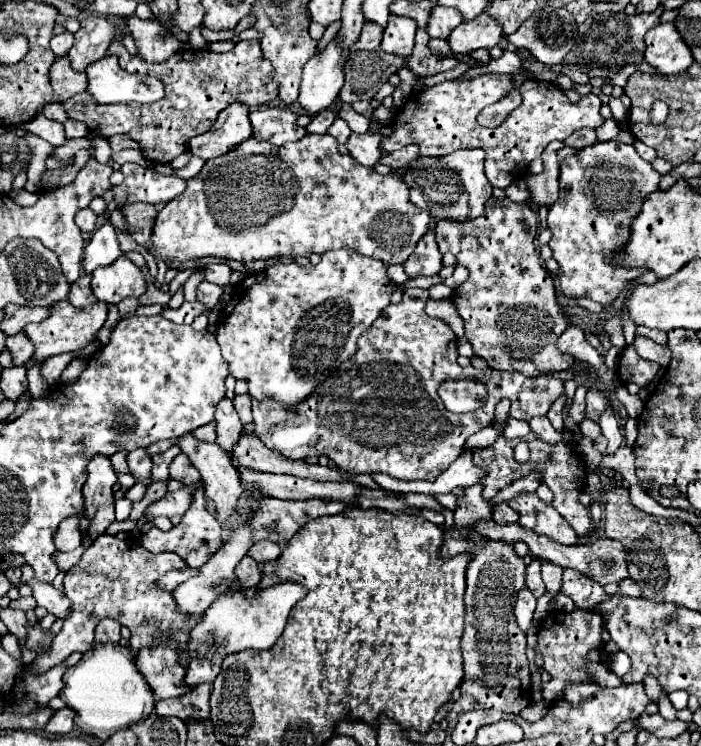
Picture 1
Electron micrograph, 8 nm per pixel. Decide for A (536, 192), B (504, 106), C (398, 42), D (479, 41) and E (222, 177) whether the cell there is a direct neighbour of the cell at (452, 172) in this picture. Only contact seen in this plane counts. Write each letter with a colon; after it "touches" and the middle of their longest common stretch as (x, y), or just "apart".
A: apart
B: apart
C: apart
D: apart
E: touches (411, 200)

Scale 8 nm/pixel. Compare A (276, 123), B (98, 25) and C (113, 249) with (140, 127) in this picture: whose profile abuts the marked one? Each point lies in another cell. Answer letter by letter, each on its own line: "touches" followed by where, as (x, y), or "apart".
A: touches (259, 105)
B: touches (110, 44)
C: apart

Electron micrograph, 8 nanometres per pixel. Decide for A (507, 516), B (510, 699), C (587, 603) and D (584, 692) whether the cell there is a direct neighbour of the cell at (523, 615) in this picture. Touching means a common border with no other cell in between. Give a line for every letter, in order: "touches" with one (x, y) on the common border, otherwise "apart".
A: apart
B: touches (515, 615)
C: apart
D: apart

